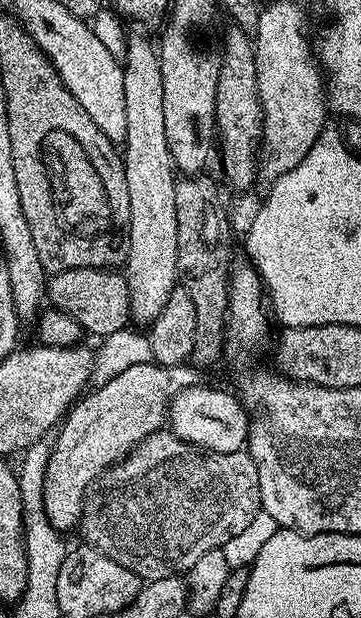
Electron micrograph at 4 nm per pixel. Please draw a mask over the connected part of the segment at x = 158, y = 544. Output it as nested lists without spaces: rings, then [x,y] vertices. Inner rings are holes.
[[[170,431],[154,433],[146,437],[137,448],[132,449],[125,460],[120,461],[118,465],[111,466],[99,478],[97,488],[83,502],[83,512],[77,526],[78,532],[83,532],[82,540],[90,545],[91,548],[109,555],[109,559],[113,559],[113,563],[121,563],[121,567],[133,571],[144,582],[186,574],[187,570],[197,563],[197,559],[200,559],[201,555],[205,555],[207,551],[222,549],[227,540],[244,531],[245,527],[252,522],[253,517],[261,510],[259,503],[259,476],[257,475],[258,466],[259,462],[254,461],[250,453],[243,449],[238,449],[232,453],[218,453],[217,451],[200,449],[197,445],[191,445],[180,437],[176,437]]]

